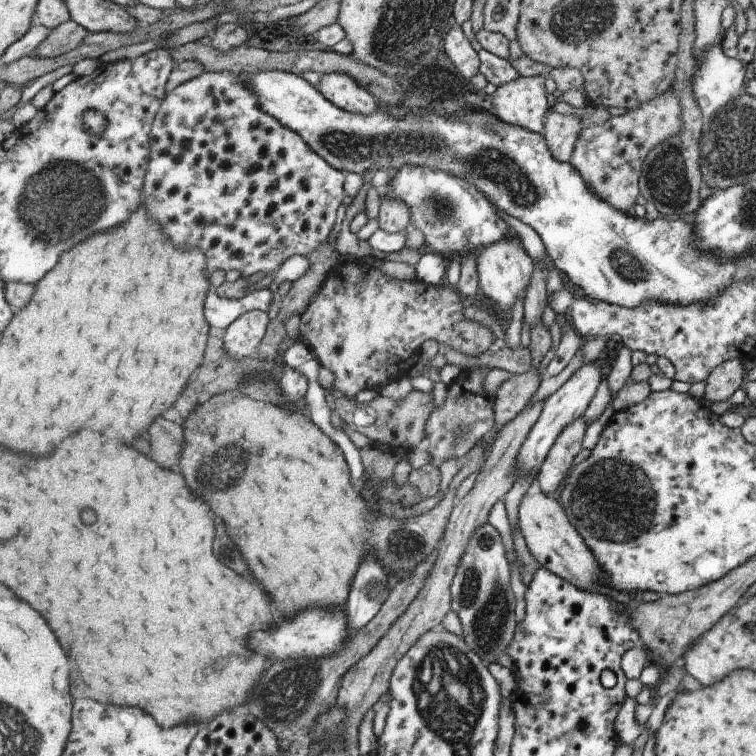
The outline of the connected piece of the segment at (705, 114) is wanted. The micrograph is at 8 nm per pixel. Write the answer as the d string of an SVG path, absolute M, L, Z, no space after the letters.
M711 44L709 48L703 50L703 54L699 54L695 74L693 74L693 98L699 106L703 126L713 122L719 110L727 108L727 104L731 104L737 96L743 94L745 90L743 80L745 80L745 66L737 58L723 56L721 44Z

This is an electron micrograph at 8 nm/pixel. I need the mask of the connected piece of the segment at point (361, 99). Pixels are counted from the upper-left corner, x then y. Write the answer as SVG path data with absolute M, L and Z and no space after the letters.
M331 72L329 76L321 78L321 84L317 86L329 102L333 102L337 108L351 112L351 114L375 114L381 110L381 104L369 94L367 88L359 86L351 76Z

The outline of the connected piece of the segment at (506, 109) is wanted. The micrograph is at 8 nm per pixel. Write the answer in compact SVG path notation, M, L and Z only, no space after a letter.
M519 76L513 82L497 86L491 96L493 114L497 116L497 120L541 134L545 126L545 116L549 114L543 80L545 76Z

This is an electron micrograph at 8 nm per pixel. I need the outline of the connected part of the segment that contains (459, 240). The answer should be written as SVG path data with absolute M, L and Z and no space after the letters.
M407 166L403 170L393 170L389 184L385 190L379 190L379 194L383 202L385 198L405 202L411 210L411 226L427 236L427 248L449 260L477 256L479 252L485 252L485 248L501 244L507 236L519 240L515 230L497 216L497 206L489 202L489 198L473 182L457 176L455 172L447 172L445 168Z

